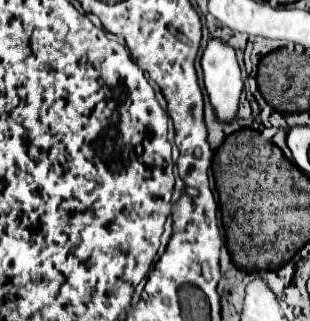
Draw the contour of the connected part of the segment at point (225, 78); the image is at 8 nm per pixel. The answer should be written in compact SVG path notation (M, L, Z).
M211 38L203 52L201 66L205 74L205 90L209 94L209 102L215 110L217 120L231 124L237 118L239 98L243 92L243 80L235 50Z

